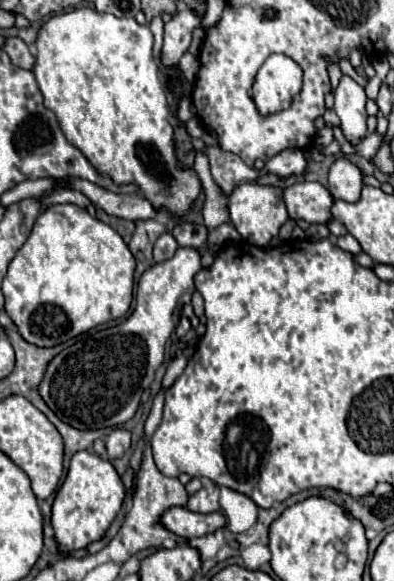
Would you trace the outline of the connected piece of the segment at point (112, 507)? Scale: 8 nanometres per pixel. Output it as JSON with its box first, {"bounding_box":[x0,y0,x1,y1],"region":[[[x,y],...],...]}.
{"bounding_box":[51,451,125,553],"region":[[[91,451],[75,453],[71,457],[67,477],[59,487],[51,509],[51,527],[55,531],[59,551],[69,553],[73,549],[85,549],[93,541],[101,541],[121,509],[123,497],[125,487],[109,461],[97,457]]]}

